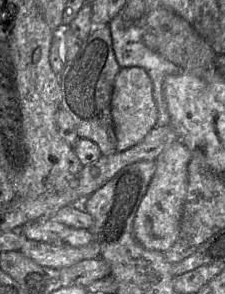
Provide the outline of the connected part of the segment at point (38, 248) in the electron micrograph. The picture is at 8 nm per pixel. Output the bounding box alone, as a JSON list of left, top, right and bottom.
[20,239,100,268]

